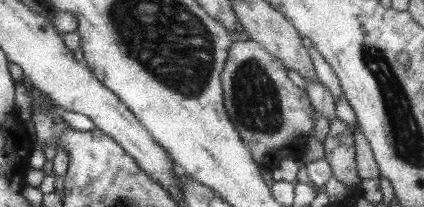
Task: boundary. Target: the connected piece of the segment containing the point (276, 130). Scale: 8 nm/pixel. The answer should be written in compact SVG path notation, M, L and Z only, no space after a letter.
M250 38L234 40L228 49L226 68L222 72L225 108L229 110L230 122L238 130L238 135L250 150L254 160L273 172L285 158L302 160L306 149L310 148L311 132L314 132L314 120L318 113L310 103L310 95L294 85L286 75L286 68L275 56L272 56L262 44L254 43Z

